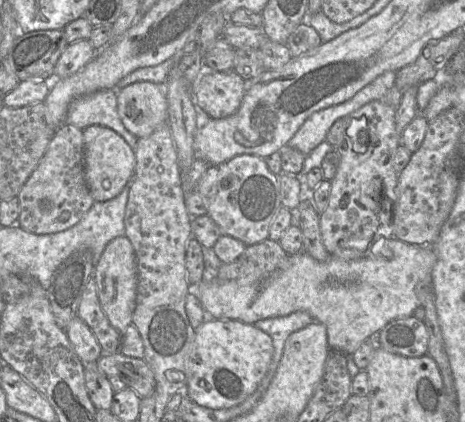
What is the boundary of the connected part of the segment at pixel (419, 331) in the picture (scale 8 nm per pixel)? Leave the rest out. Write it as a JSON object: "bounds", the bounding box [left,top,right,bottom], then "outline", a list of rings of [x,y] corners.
{"bounds":[375,315,429,357],"outline":[[[412,315],[391,320],[377,334],[375,342],[390,353],[420,357],[428,354],[429,335],[425,323]]]}

